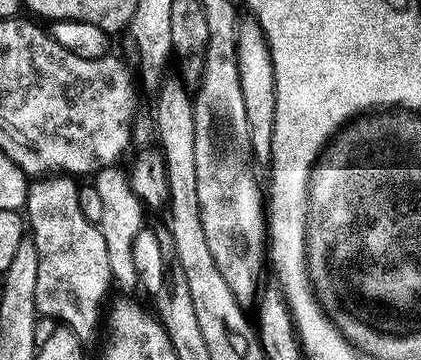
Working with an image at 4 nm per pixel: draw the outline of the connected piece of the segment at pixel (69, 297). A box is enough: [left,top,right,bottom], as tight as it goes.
[26,176,114,340]

